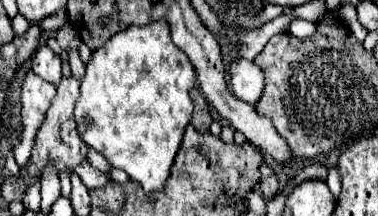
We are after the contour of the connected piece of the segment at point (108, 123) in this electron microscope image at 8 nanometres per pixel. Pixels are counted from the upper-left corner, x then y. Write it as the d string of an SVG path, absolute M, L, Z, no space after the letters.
M150 23L150 25L144 25L144 27L128 27L126 31L122 31L120 35L114 35L108 43L104 43L104 47L96 49L90 57L90 61L86 63L86 75L82 79L82 85L80 85L80 97L76 101L76 107L74 107L74 121L76 121L76 131L80 135L80 139L92 147L94 151L102 153L108 163L114 167L114 169L122 169L128 173L128 177L132 181L138 181L142 185L144 191L162 191L164 185L166 185L166 179L170 175L170 167L174 163L174 157L180 149L180 143L182 143L182 137L184 137L184 129L186 125L190 123L190 115L192 115L192 99L190 99L190 89L194 87L194 81L196 81L196 75L194 75L194 67L190 63L190 59L186 57L184 51L180 51L174 43L172 43L172 37L168 35L168 23Z

